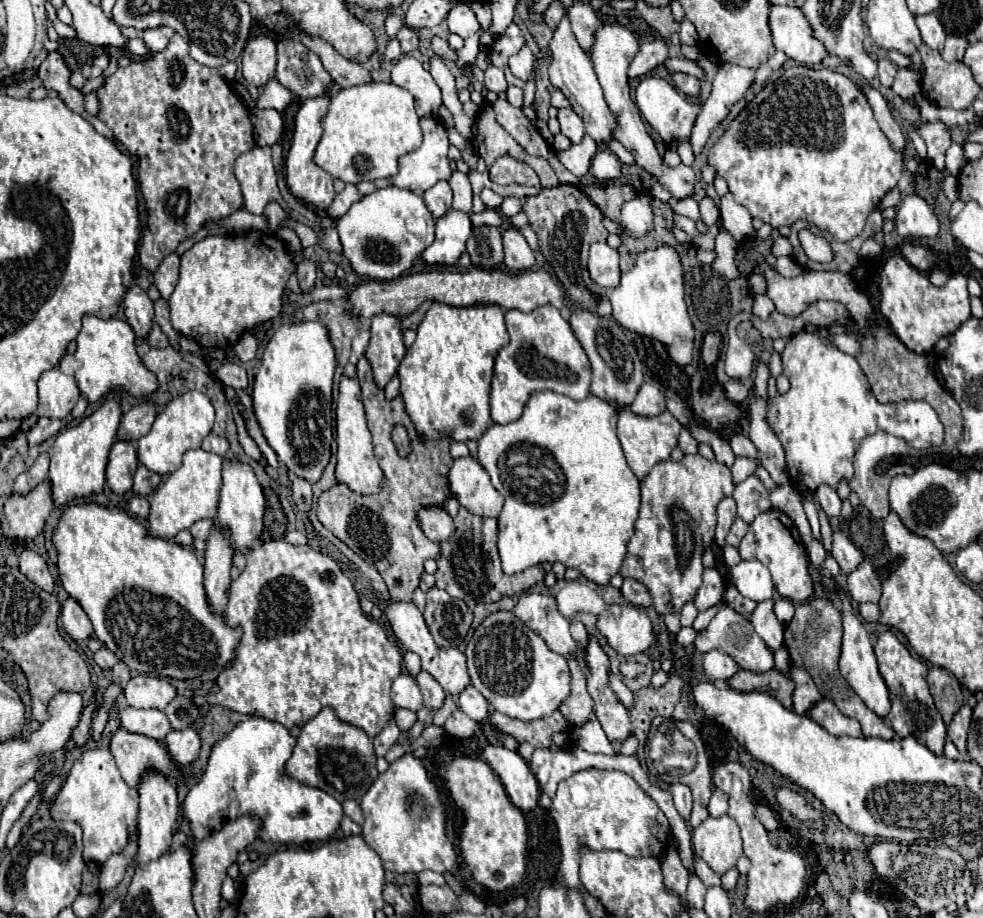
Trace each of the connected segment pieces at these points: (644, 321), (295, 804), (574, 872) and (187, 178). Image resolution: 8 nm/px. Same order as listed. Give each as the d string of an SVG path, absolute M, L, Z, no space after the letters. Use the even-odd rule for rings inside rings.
M662 246L656 250L640 252L636 266L630 272L622 274L622 282L614 290L606 290L608 300L612 302L614 320L636 334L650 336L660 340L668 356L678 364L686 366L692 362L694 348L694 328L688 318L688 308L684 302L684 276L682 276L680 256L674 248Z
M252 716L246 722L236 724L234 730L212 748L204 776L190 786L186 794L182 818L188 820L192 836L204 840L212 832L218 832L226 822L232 822L242 814L252 814L262 818L262 840L278 844L330 840L344 818L342 804L320 788L304 786L284 776L284 766L294 744L296 738L278 722Z
M588 768L562 780L552 800L550 816L556 822L562 848L558 878L562 886L576 890L582 888L578 880L580 844L586 844L592 850L618 850L626 856L658 858L672 840L668 818L658 808L658 804L648 794L644 794L632 776L616 770Z
M172 36L168 48L154 54L150 60L118 68L106 78L96 94L100 102L98 118L114 132L114 138L124 144L130 154L138 156L138 182L148 210L148 224L138 258L140 264L154 274L158 264L172 254L180 242L196 234L204 224L220 220L220 210L224 218L242 208L244 198L234 176L234 160L256 146L250 112L216 68L208 68L190 58L188 44L182 36Z

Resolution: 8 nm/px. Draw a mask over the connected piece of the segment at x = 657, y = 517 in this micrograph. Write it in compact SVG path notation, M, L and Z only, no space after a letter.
M684 454L678 462L666 460L656 464L640 482L640 488L640 516L620 574L648 588L658 614L680 612L686 602L694 600L702 584L702 554L714 540L718 502L734 492L732 474L730 468L716 460L706 460L700 454Z

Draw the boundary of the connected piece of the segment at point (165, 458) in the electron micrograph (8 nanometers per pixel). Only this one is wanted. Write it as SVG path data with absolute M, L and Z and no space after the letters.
M186 392L182 396L176 396L168 402L168 406L162 410L162 414L156 416L152 430L138 440L138 462L146 466L150 472L156 472L160 476L166 476L180 468L182 456L190 448L200 448L204 436L210 434L214 424L214 406L202 392Z

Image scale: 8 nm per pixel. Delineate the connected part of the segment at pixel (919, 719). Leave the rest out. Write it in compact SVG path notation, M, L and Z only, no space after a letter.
M890 630L882 632L876 638L874 654L876 654L876 660L878 660L880 676L884 678L886 686L888 686L890 702L892 702L892 710L886 716L886 722L894 728L894 732L900 738L914 736L916 740L920 740L920 744L924 744L926 748L936 752L936 756L940 756L942 748L944 748L944 742L946 742L946 728L944 728L940 712L934 706L928 684L926 684L928 668L918 658L914 658L910 654L910 650Z

